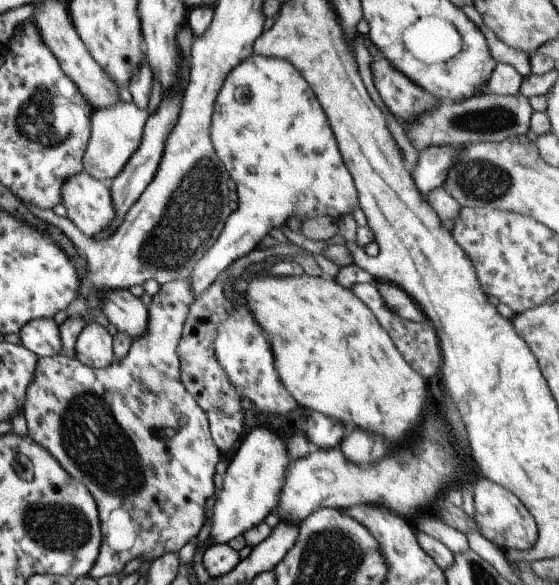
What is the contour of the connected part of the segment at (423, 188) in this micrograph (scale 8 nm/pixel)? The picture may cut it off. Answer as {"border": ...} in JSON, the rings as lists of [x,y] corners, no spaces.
{"border":[[[430,146],[419,152],[418,162],[410,171],[422,196],[427,197],[432,188],[444,186],[460,150],[464,150],[464,147]]]}

